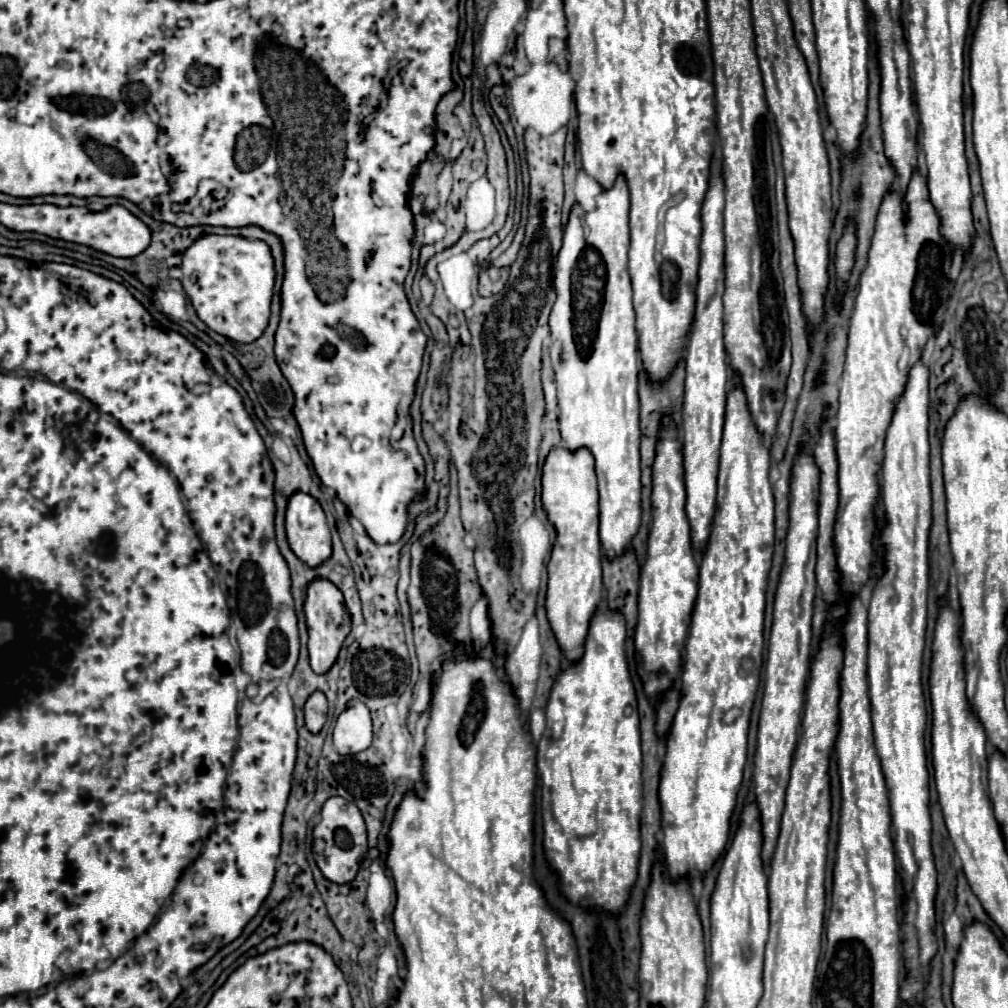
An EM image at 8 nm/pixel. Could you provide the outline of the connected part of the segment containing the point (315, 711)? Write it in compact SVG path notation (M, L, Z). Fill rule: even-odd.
M316 691L312 693L312 697L308 699L306 707L304 707L304 713L306 713L306 727L312 731L312 733L318 733L326 721L326 711L328 711L328 703L326 703L326 697L324 693Z

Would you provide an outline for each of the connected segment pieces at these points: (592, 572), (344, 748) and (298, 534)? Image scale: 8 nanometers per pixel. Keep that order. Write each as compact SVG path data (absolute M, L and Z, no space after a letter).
M552 449L544 473L542 473L542 503L548 513L548 519L556 527L556 543L552 549L552 557L548 563L548 593L546 593L546 613L554 637L560 645L560 651L566 655L568 663L580 661L584 653L584 641L588 635L590 619L602 601L602 549L598 537L598 487L596 487L596 473L594 473L594 459L588 449L566 451L566 449Z
M350 701L334 727L334 747L340 755L354 755L372 743L370 711L360 701Z
M294 493L286 509L286 535L290 549L308 567L324 563L332 555L332 537L326 515L316 499L306 493Z

